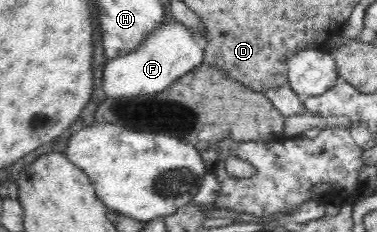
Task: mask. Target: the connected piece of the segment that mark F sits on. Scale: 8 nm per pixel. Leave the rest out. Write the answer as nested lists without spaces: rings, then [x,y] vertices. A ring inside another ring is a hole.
[[[168,20],[149,35],[135,51],[123,56],[108,59],[103,70],[102,87],[111,98],[131,98],[143,94],[157,94],[171,86],[179,77],[191,72],[204,62],[205,48],[208,44],[206,34],[192,32],[192,29],[181,22]]]

